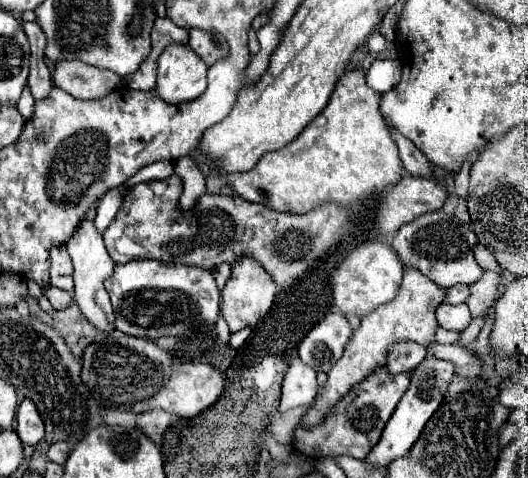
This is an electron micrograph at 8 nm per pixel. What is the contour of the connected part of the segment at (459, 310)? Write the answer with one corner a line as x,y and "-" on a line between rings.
441,303
435,311
435,317
437,317
439,327
449,329
449,331
463,331
471,323
471,315
469,315
469,309
465,303
461,303
461,305

